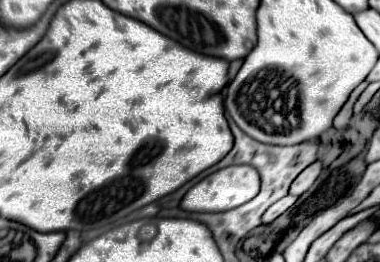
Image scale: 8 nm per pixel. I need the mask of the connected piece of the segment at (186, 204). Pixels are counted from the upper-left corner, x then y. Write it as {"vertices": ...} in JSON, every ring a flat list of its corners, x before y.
{"vertices":[[230,165,230,167,224,167,208,177,204,177,200,183,196,183,184,195,180,207,184,211,210,211,210,213,228,211,228,209,248,203,252,197,258,195,258,191,260,191,260,177,252,165]]}

